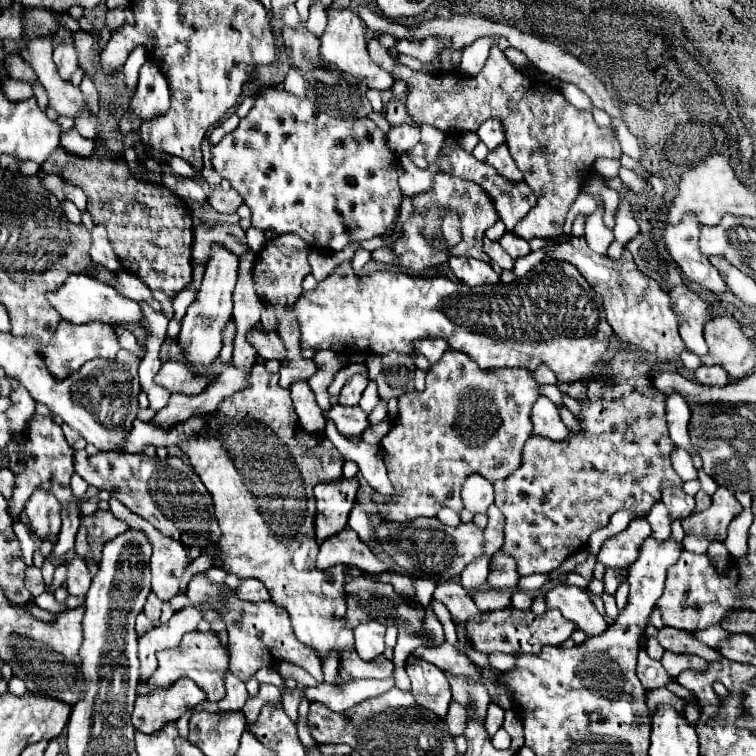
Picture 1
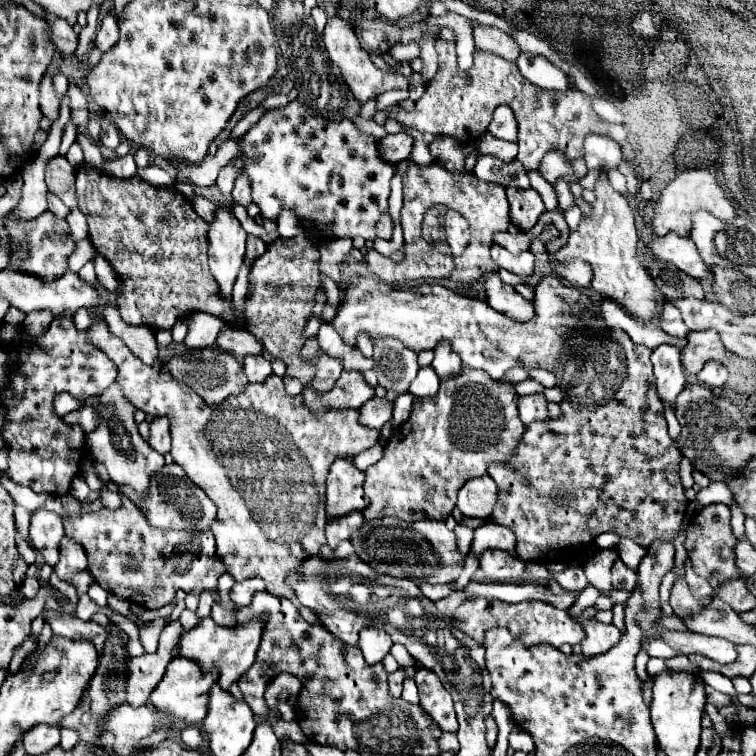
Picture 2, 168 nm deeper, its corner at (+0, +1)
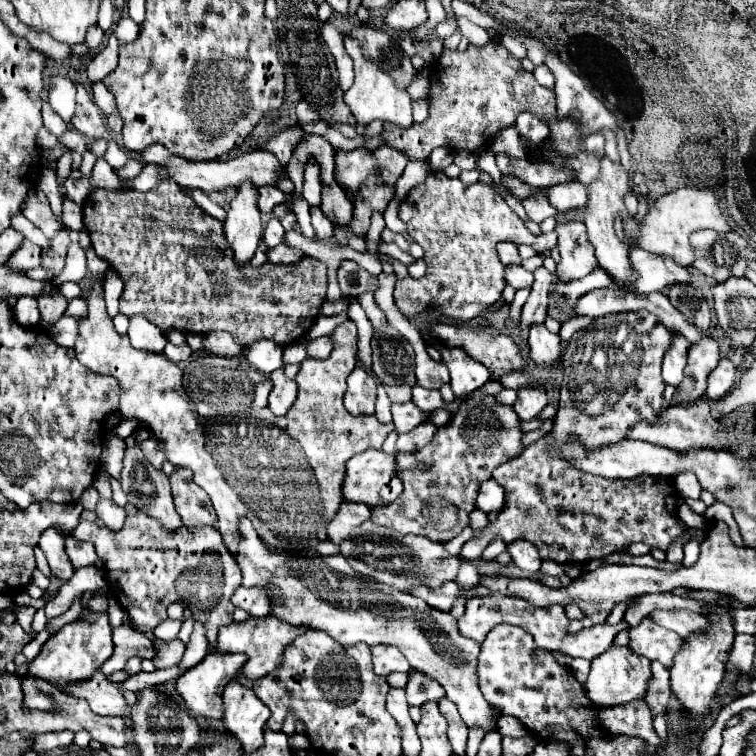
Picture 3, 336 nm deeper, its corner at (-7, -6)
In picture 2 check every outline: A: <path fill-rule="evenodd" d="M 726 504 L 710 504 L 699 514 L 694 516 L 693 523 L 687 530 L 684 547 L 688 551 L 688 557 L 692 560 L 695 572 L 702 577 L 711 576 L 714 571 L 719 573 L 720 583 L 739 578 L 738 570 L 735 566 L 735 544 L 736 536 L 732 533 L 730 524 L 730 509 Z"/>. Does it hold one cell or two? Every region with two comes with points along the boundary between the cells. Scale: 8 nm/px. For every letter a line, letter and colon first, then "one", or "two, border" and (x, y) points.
A: one

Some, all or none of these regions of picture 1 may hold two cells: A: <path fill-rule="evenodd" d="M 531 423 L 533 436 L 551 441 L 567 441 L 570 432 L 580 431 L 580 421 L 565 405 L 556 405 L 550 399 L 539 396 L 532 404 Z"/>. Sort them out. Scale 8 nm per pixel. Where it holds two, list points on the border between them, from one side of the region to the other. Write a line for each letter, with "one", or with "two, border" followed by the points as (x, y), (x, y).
A: two, border (557, 406), (557, 413), (561, 421), (570, 431)

